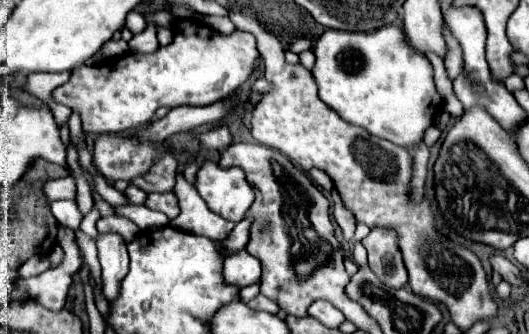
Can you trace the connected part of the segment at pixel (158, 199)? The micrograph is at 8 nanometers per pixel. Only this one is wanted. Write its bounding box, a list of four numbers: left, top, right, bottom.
[145,192,179,220]

